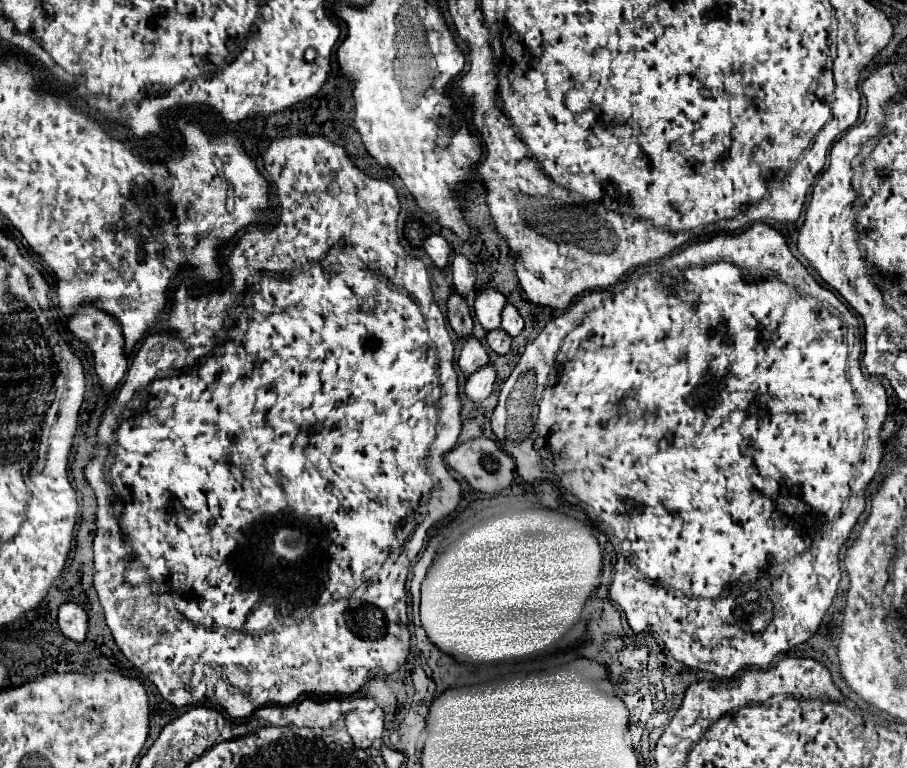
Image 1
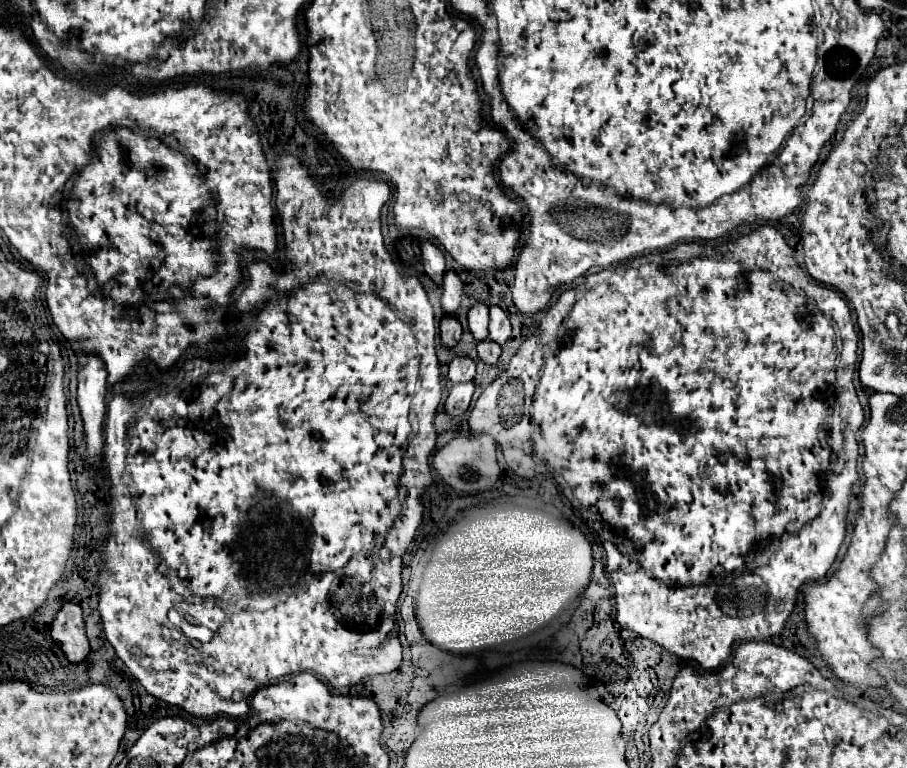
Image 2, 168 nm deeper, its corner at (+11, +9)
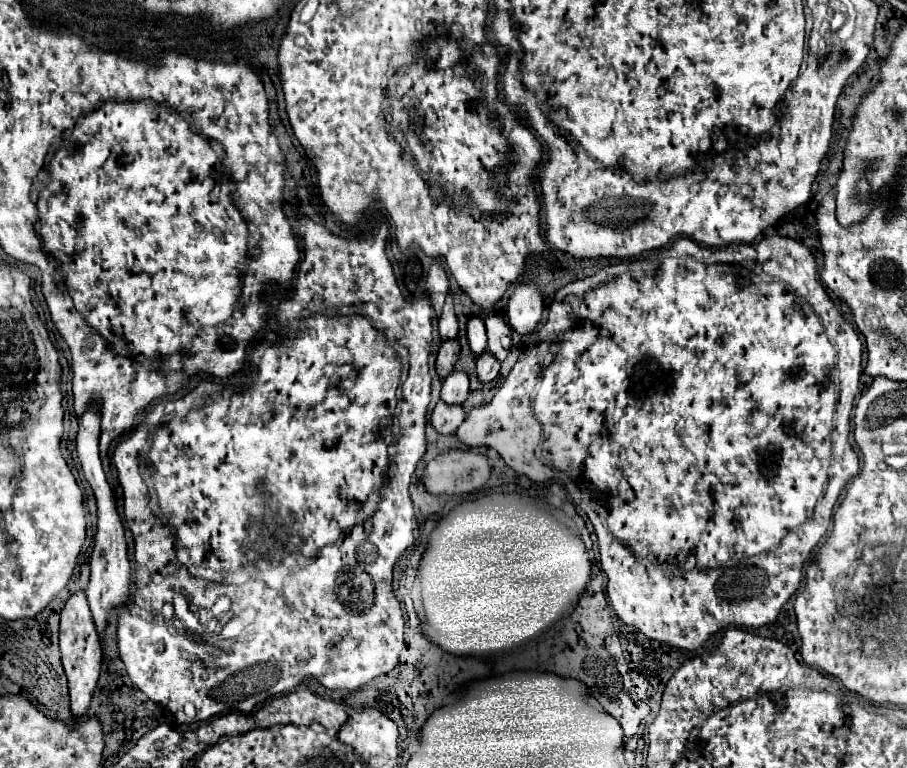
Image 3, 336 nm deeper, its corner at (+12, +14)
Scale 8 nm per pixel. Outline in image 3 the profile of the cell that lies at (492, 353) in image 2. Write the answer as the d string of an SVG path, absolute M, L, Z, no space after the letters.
M489 352L481 354L481 358L477 360L477 378L479 378L479 382L487 384L487 382L493 382L497 376L499 376L499 362Z

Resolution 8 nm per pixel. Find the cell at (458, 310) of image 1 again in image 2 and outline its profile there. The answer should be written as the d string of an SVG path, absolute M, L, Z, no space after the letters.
M444 315L442 321L440 321L440 337L442 337L442 343L446 347L454 347L458 341L460 341L460 335L462 335L462 325L458 321L456 315Z

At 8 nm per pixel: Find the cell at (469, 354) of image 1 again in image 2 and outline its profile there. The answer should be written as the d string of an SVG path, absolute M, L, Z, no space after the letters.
M456 355L450 361L450 381L452 383L464 383L464 381L472 381L476 375L476 363L468 357L468 355Z

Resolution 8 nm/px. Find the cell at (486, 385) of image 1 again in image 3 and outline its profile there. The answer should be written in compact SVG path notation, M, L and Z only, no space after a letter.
M441 400L431 414L431 426L443 436L455 434L463 420L465 420L463 406L445 406L445 402L441 402Z

